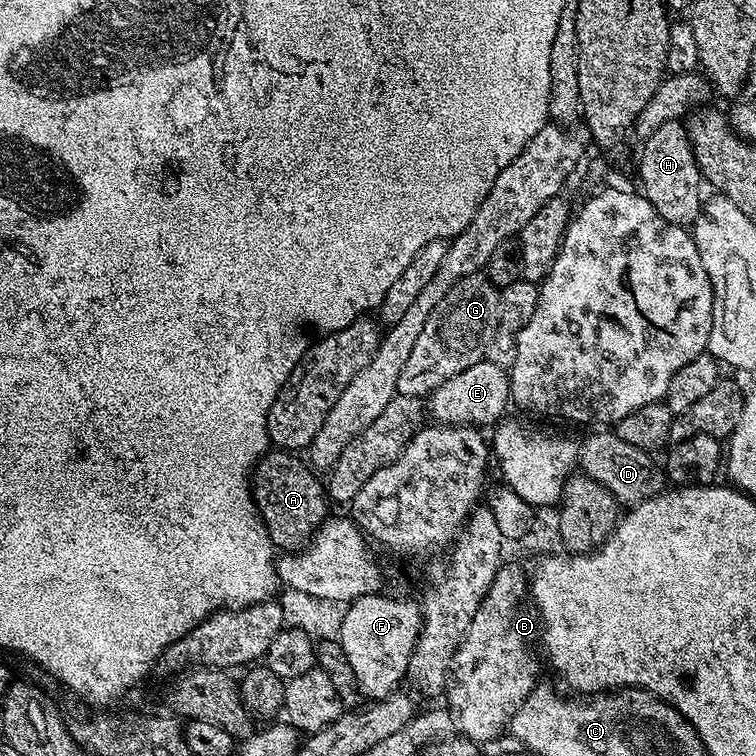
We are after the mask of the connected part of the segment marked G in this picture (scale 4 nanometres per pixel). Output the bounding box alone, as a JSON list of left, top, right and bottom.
[397,280,500,396]

